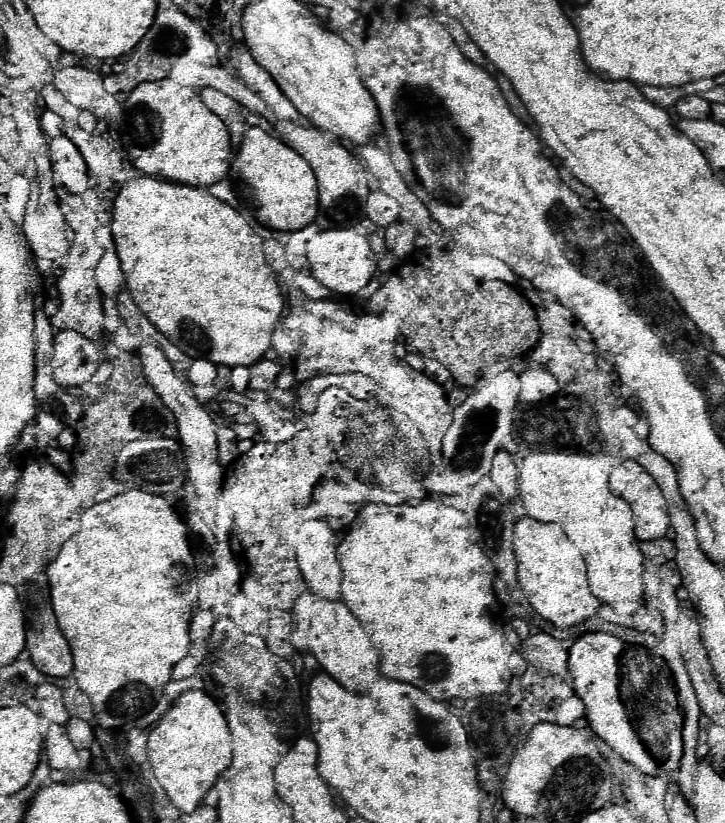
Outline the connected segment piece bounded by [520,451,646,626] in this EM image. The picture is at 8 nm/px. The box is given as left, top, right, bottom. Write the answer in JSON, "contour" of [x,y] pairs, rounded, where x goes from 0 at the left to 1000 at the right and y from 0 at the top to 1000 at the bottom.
{"contour":[[[828,548],[815,552],[811,549],[739,549],[731,552],[720,569],[717,569],[717,605],[723,610],[723,617],[728,627],[745,632],[745,634],[767,634],[775,639],[786,659],[797,666],[797,671],[806,676],[808,690],[811,690],[811,705],[817,722],[830,731],[847,739],[847,756],[861,761],[861,752],[857,748],[872,750],[873,746],[887,735],[886,722],[888,702],[886,696],[890,693],[891,678],[883,671],[880,656],[874,654],[874,629],[872,617],[863,608],[847,603],[839,593],[841,574],[861,560],[843,560],[836,552]]]}

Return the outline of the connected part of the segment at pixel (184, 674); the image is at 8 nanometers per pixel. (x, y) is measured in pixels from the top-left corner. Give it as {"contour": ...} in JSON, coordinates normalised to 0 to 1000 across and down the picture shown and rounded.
{"contour":[[[262,802],[262,807],[251,807],[246,804],[240,812],[237,812],[237,826],[251,826],[251,824],[262,824],[270,819],[270,812],[268,807],[276,807],[279,802]]]}

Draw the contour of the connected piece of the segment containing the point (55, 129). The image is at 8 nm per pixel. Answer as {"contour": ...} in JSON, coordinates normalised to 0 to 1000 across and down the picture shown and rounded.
{"contour":[[[63,131],[63,134],[55,139],[55,156],[58,156],[61,165],[66,165],[66,168],[72,170],[72,168],[77,168],[77,165],[86,163],[86,146],[83,146],[83,141],[77,141],[72,134]]]}

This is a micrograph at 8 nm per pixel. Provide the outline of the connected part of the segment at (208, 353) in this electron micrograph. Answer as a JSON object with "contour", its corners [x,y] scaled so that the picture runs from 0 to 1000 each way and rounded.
{"contour":[[[196,214],[196,216],[174,221],[166,236],[160,238],[154,284],[157,284],[163,313],[168,318],[168,328],[174,333],[174,348],[182,357],[185,369],[190,369],[190,374],[204,384],[204,389],[215,396],[215,401],[221,401],[232,411],[232,416],[237,416],[246,425],[251,425],[262,435],[281,435],[281,437],[290,437],[295,442],[309,442],[309,445],[348,445],[364,433],[364,428],[372,420],[372,406],[378,403],[386,377],[389,377],[389,360],[386,360],[386,350],[383,350],[378,333],[367,323],[361,292],[350,284],[350,279],[331,265],[331,260],[323,253],[290,238],[281,228],[223,221],[210,214]]]}

